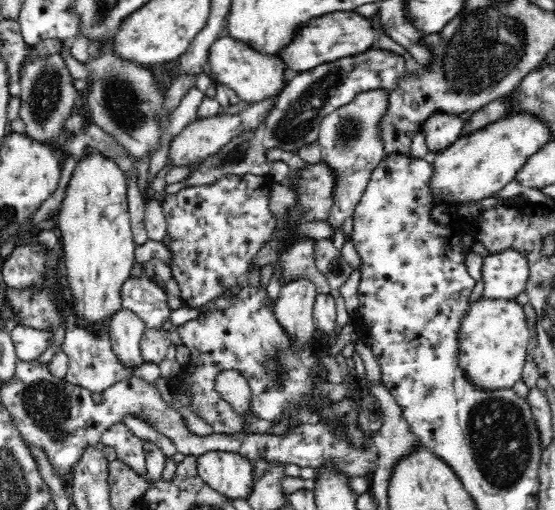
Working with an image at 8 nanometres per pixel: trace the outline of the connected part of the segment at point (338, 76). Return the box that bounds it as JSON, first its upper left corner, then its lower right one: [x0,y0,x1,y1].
[182,47,406,186]

